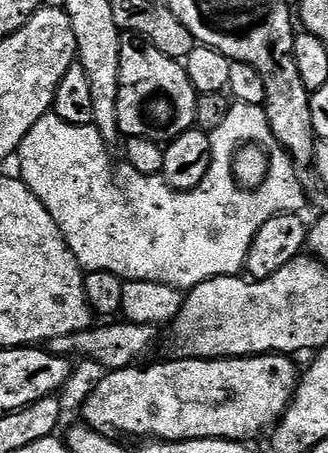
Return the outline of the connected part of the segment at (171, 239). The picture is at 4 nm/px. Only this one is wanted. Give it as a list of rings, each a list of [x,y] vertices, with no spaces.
[[[236,102],[230,108],[230,112],[226,112],[226,120],[222,120],[222,124],[218,124],[218,128],[211,131],[210,137],[212,140],[212,163],[210,164],[210,172],[206,172],[202,184],[198,184],[193,190],[173,190],[163,177],[146,176],[131,168],[123,168],[124,170],[118,171],[112,178],[112,158],[108,155],[110,146],[105,142],[104,137],[96,131],[95,126],[66,124],[66,120],[49,112],[42,116],[42,120],[38,120],[38,124],[34,124],[34,128],[30,128],[30,132],[26,132],[18,151],[18,159],[20,158],[18,174],[23,182],[32,189],[34,196],[38,196],[38,200],[42,200],[46,212],[50,212],[54,224],[58,224],[66,244],[72,249],[74,256],[85,271],[114,272],[114,276],[123,278],[129,283],[157,282],[160,286],[173,286],[176,290],[187,292],[211,278],[239,275],[244,270],[244,261],[250,252],[250,244],[254,240],[258,228],[262,228],[262,224],[266,224],[266,220],[279,214],[303,211],[304,206],[304,190],[300,187],[299,176],[296,175],[298,173],[297,167],[294,165],[292,157],[278,144],[268,123],[268,112],[264,106],[251,106]]]

